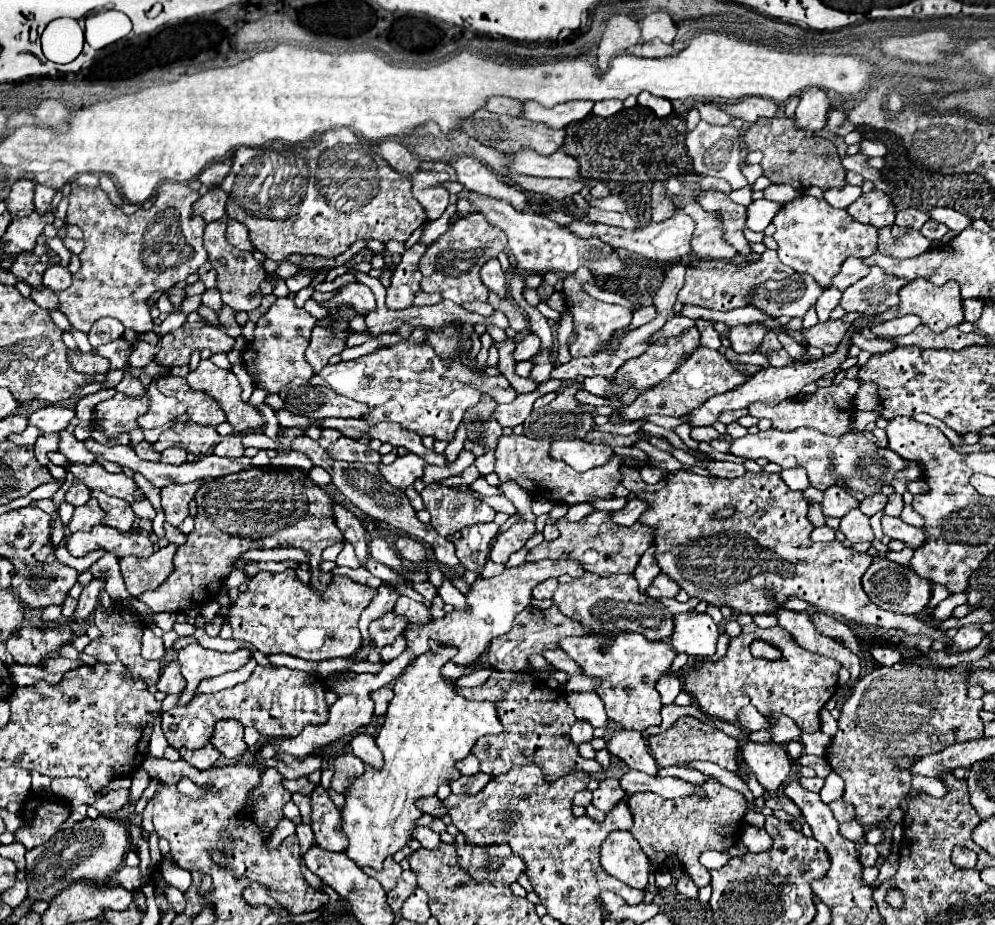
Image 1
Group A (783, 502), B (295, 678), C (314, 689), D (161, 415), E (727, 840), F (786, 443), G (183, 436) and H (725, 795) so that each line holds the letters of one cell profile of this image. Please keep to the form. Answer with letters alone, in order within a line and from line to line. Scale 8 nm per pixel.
A
B C
D
E H
F
G

